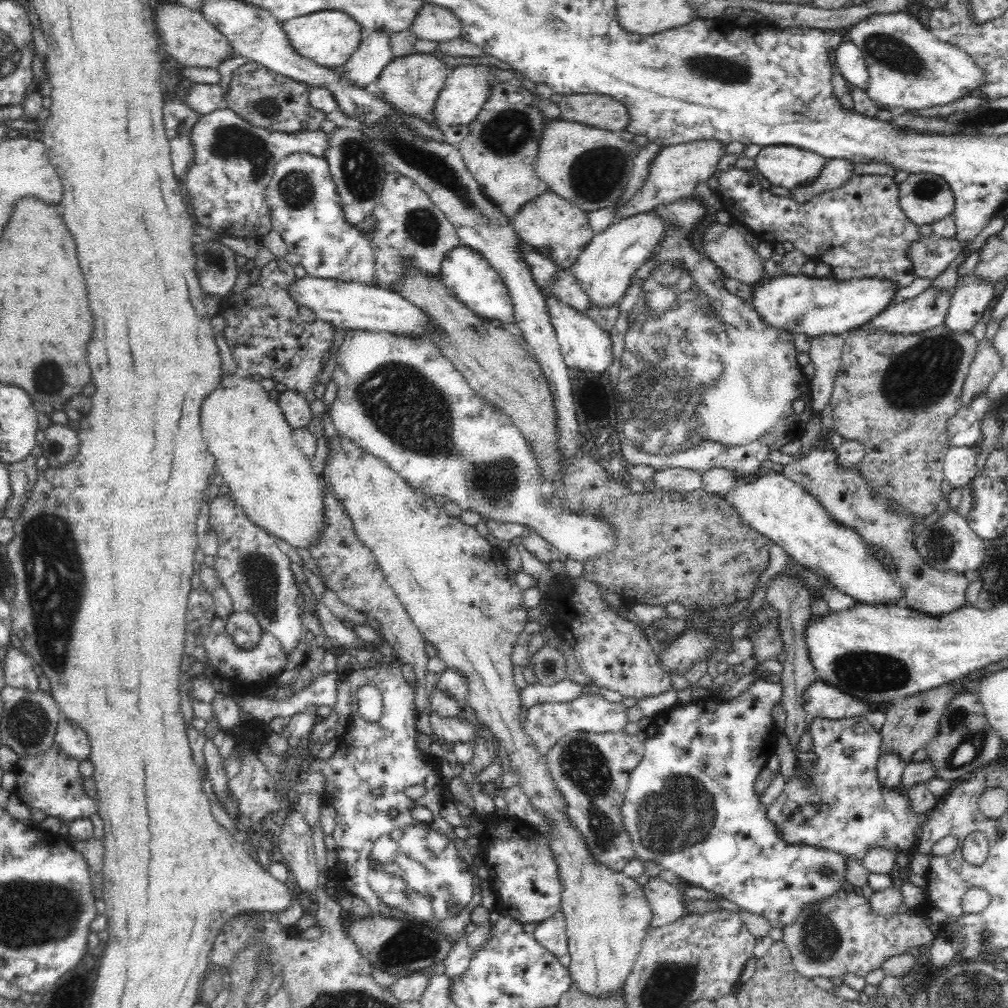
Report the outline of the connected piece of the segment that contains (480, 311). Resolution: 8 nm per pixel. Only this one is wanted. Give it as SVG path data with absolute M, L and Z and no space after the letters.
M461 243L456 248L450 248L442 259L439 277L448 292L478 316L484 319L496 318L504 324L514 323L513 308L507 288L501 276L480 252Z

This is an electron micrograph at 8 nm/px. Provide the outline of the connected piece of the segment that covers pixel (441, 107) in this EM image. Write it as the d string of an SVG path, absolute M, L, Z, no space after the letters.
M460 66L450 69L450 75L446 78L438 98L434 100L434 119L438 126L453 127L458 125L468 125L482 110L486 96L490 92L491 85L494 82L509 82L516 77L512 70L499 70L492 66Z

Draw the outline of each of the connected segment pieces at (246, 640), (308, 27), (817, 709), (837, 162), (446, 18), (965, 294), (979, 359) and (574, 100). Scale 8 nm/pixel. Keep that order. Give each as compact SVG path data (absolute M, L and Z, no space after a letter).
M233 612L224 622L224 629L226 629L226 635L232 637L234 644L247 651L258 644L263 633L254 615L248 612Z
M343 11L314 12L308 16L298 16L282 24L290 44L304 58L313 60L325 68L342 68L361 43L361 24Z
M821 680L814 681L804 694L804 710L813 720L818 717L826 720L840 720L843 718L854 718L866 716L871 706L864 705L861 701L856 701L838 688L831 687Z
M845 158L826 159L822 170L810 184L799 185L798 188L790 188L789 197L794 201L804 204L815 196L840 188L846 181L849 181L854 174L855 165L859 162L850 162Z
M424 3L409 29L418 38L437 43L462 38L463 31L461 22L454 12L430 3Z
M972 273L957 281L943 324L954 333L972 333L994 298L994 286L978 283Z
M984 338L978 343L974 360L964 381L963 404L968 404L974 398L974 394L987 390L990 381L1003 365L1002 361L1003 358L992 340Z
M563 95L558 105L560 119L610 132L621 132L629 121L626 107L610 96Z

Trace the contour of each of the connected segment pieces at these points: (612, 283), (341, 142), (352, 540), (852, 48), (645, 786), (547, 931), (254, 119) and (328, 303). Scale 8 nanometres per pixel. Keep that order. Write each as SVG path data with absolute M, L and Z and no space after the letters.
M642 212L616 219L592 237L570 269L594 305L604 308L618 304L624 298L637 270L656 252L665 235L665 225L666 221L662 221L658 213Z
M360 126L336 127L326 134L326 150L322 154L328 163L328 171L334 181L336 193L340 197L346 221L355 226L373 213L387 175L384 169L386 164L384 157L361 130Z
M324 486L325 526L318 548L310 548L312 558L321 574L327 577L327 586L330 587L347 605L354 607L358 612L380 622L381 634L394 648L395 661L398 664L410 664L415 673L413 689L415 706L422 714L430 714L430 687L433 677L427 670L431 659L424 649L427 643L422 633L406 614L402 603L395 595L392 587L386 582L382 571L375 562L372 552L368 551L360 539L356 537L350 518L344 513L341 503L327 486Z
M848 38L835 50L835 63L838 64L841 76L848 82L866 89L868 68L861 50Z
M758 679L754 681L738 698L720 702L710 697L706 700L680 703L665 712L658 713L651 719L649 727L644 731L641 739L645 746L644 756L640 764L630 773L629 786L625 790L625 802L621 811L624 819L624 828L630 833L635 856L643 862L655 860L666 870L672 870L676 876L686 883L696 884L720 897L738 905L740 910L751 914L758 914L769 921L771 928L785 931L792 924L796 924L798 915L804 908L822 904L824 900L834 897L841 891L842 885L847 881L847 859L844 855L814 848L806 845L789 845L778 835L774 823L766 817L766 807L760 803L759 796L754 793L754 780L758 772L765 767L766 761L775 753L778 730L770 716L772 708L781 700L781 684L770 683Z
M560 911L543 922L536 923L532 934L537 944L546 948L556 959L568 953L565 916Z
M247 62L236 68L228 90L223 93L223 107L233 110L254 126L269 128L274 132L314 132L320 128L324 113L310 107L309 88L262 67L260 63Z
M306 275L295 278L285 289L297 307L306 307L318 319L331 322L337 330L390 332L401 336L426 334L428 323L422 310L387 288Z

